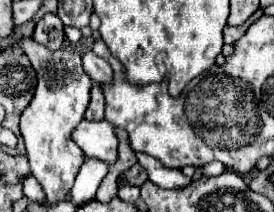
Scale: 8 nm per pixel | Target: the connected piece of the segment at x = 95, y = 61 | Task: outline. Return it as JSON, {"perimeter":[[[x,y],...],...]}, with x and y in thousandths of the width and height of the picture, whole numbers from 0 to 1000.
{"perimeter":[[[314,245],[314,255],[299,264],[299,283],[307,283],[307,330],[314,330],[314,349],[321,349],[343,387],[358,387],[365,406],[409,396],[416,340],[409,340],[409,311],[401,311],[387,283],[358,274],[343,245]]]}

